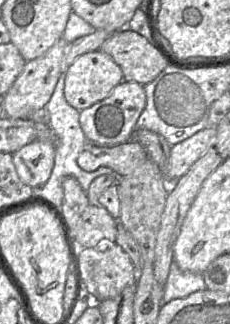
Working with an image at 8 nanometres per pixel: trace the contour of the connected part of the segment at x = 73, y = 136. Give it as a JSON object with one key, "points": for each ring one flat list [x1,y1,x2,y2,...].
{"points":[[66,71,62,72,59,76,57,84,51,99,46,105,46,121,53,129,56,135,55,144,55,162,49,180,42,186,33,188,33,193,40,194,45,198,52,201,59,207,63,204,63,181,66,177,74,177,79,182,81,188,86,192,91,182,98,176,104,174,115,174,114,171,106,166,101,166,95,171,87,172,79,167,77,159,79,154,85,150,91,143,86,138,79,121,80,111,72,107,66,100,64,94]]}

